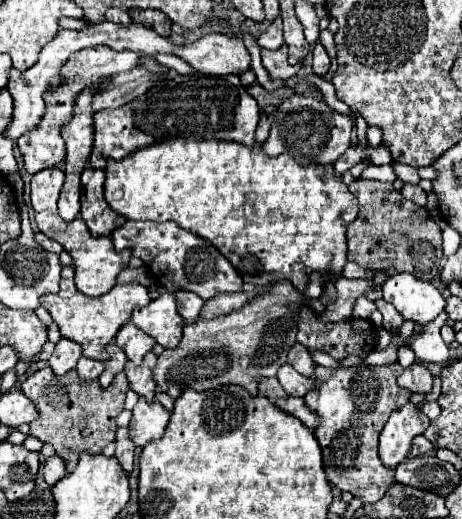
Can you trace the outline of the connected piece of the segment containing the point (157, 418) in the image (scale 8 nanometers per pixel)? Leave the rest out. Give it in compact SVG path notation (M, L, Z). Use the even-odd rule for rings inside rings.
M139 398L137 406L133 408L133 418L129 424L129 438L137 448L141 448L147 442L159 438L167 422L169 422L169 412L161 404Z

